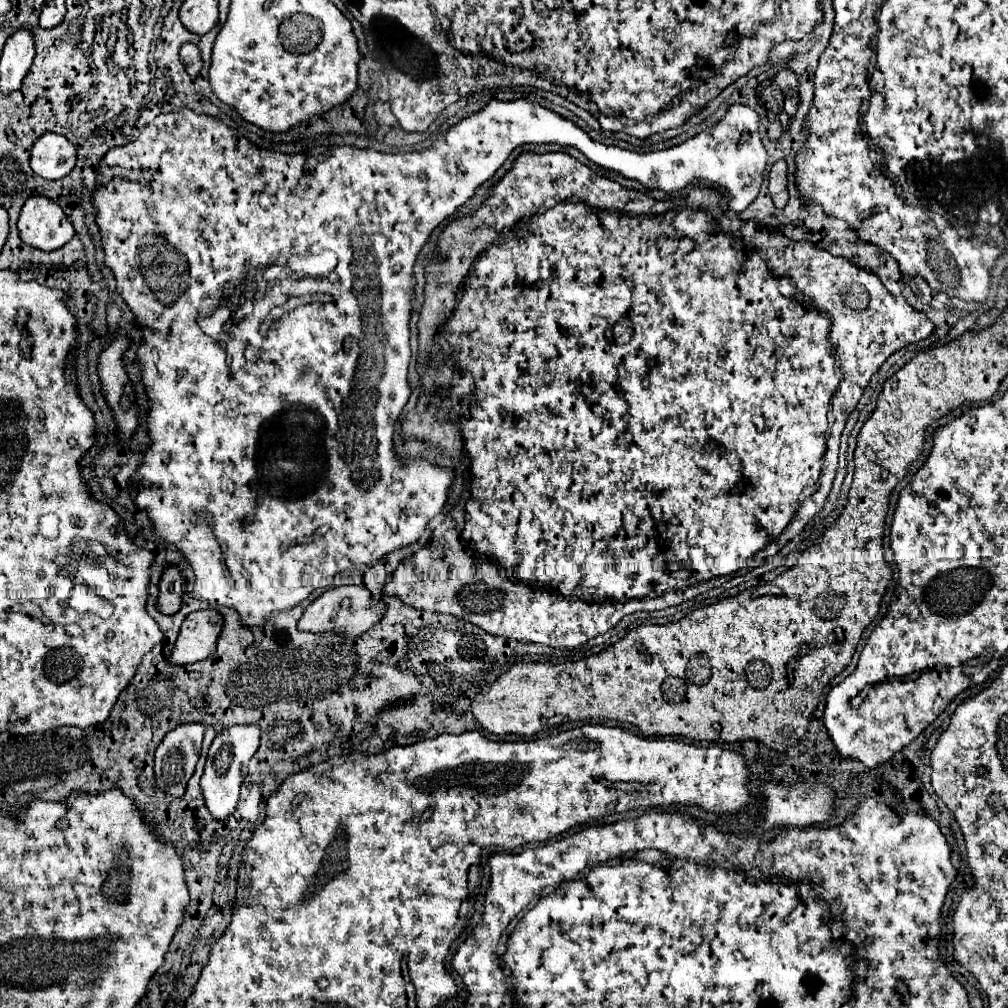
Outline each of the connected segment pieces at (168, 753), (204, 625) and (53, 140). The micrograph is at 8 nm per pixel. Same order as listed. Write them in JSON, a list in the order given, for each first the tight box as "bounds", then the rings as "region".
[{"bounds":[154,724,202,798],"region":[[[182,724],[168,732],[168,736],[162,740],[154,760],[154,778],[162,792],[174,798],[184,796],[186,784],[200,756],[202,736],[202,724]]]},{"bounds":[168,610,222,666],"region":[[[216,610],[192,612],[182,622],[178,640],[170,652],[168,662],[174,666],[184,666],[208,658],[208,654],[216,650],[216,640],[222,624],[222,614]]]},{"bounds":[30,132,76,180],"region":[[[46,132],[36,140],[30,164],[38,176],[60,180],[72,172],[76,164],[76,148],[64,136]]]}]

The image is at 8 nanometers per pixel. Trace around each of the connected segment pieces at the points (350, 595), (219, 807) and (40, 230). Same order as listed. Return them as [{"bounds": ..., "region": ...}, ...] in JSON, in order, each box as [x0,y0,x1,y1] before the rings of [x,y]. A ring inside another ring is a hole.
[{"bounds":[298,586,386,636],"region":[[[340,586],[340,588],[332,588],[326,590],[320,598],[316,598],[306,612],[302,614],[302,618],[298,620],[298,628],[304,632],[312,632],[312,634],[324,634],[324,632],[336,632],[336,634],[344,634],[344,636],[360,636],[364,632],[368,632],[374,624],[378,624],[384,616],[386,608],[382,600],[374,600],[370,590],[366,590],[364,586]]]},{"bounds":[200,726,260,822],"region":[[[232,726],[214,738],[210,752],[208,752],[204,774],[200,778],[204,802],[206,802],[206,808],[214,820],[224,822],[234,812],[234,808],[240,800],[240,786],[244,780],[244,768],[250,762],[250,758],[256,754],[258,742],[260,742],[260,730],[256,726]]]},{"bounds":[18,196,74,252],"region":[[[32,196],[24,202],[18,232],[24,244],[44,252],[62,248],[74,236],[74,228],[62,208],[46,196]]]}]

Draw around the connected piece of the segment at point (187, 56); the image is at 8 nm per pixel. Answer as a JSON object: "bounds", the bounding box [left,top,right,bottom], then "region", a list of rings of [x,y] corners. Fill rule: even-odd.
{"bounds":[180,44,204,78],"region":[[[184,44],[180,48],[180,60],[184,62],[184,66],[186,66],[186,70],[188,70],[188,74],[192,78],[196,78],[198,72],[202,70],[202,66],[204,66],[202,52],[200,52],[200,48],[196,44]]]}

